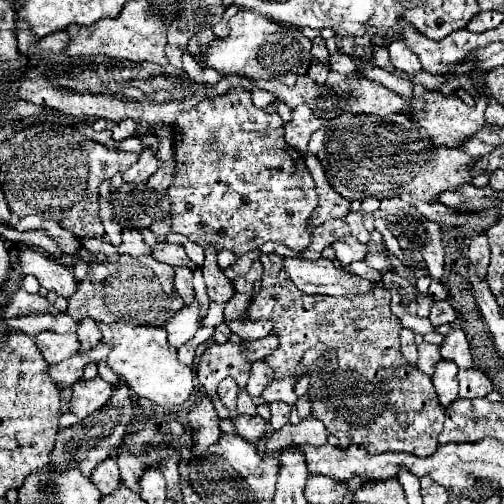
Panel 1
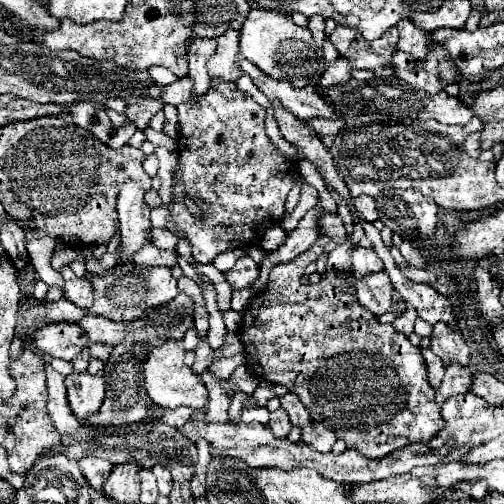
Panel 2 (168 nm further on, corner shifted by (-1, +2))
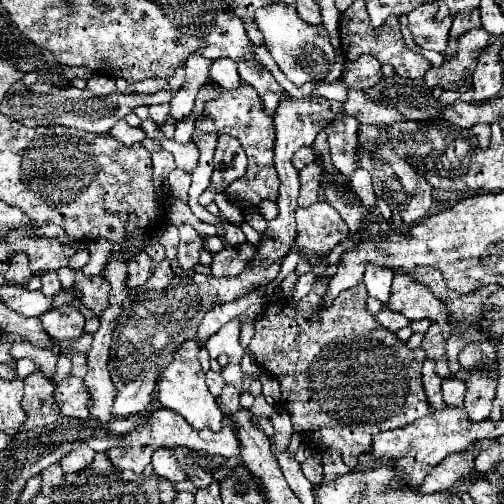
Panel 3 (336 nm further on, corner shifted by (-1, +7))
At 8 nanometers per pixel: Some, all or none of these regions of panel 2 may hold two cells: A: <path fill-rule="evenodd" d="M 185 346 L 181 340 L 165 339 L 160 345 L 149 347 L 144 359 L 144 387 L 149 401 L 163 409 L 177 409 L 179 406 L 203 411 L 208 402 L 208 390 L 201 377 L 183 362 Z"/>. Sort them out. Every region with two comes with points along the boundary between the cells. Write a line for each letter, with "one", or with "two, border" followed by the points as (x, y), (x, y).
A: one

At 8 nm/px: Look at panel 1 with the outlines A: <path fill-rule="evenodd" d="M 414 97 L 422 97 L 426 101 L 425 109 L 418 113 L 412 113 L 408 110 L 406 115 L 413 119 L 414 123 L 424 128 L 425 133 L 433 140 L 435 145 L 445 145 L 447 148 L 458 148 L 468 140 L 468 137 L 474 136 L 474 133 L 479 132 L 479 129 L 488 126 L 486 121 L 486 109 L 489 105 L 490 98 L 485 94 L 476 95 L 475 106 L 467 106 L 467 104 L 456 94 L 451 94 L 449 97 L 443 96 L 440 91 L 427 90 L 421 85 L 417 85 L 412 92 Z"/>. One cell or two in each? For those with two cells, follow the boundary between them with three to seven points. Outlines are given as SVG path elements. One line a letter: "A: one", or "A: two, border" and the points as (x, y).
A: one

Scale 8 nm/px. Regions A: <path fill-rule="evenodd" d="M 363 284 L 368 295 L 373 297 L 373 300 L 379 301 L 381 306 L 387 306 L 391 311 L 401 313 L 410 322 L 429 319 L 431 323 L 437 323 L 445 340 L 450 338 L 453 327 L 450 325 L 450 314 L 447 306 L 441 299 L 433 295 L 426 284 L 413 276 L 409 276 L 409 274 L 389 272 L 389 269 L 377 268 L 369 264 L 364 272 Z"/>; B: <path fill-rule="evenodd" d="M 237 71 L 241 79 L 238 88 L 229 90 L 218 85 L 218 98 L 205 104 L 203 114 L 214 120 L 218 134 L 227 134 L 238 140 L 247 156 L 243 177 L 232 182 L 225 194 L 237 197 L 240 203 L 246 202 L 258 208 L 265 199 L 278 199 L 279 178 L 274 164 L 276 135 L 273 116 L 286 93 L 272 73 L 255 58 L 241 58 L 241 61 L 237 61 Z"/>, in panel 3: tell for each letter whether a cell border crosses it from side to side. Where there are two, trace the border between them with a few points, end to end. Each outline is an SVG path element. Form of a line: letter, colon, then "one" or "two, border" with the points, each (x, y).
A: two, border (395, 273), (392, 277), (390, 300), (387, 306)
B: two, border (241, 83), (248, 84), (261, 100), (263, 109), (273, 115)

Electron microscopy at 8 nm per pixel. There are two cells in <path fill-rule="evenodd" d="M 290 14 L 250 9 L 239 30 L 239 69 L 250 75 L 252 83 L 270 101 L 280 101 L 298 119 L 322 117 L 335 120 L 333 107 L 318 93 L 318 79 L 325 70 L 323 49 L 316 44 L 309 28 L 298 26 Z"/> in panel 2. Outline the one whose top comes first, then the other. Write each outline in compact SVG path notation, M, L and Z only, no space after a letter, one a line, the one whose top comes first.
M250 9L239 30L239 55L270 78L288 80L295 88L318 87L326 65L323 49L316 44L309 28L294 22L290 14L284 12Z
M238 55L237 64L244 74L250 75L252 83L262 91L270 101L280 101L280 105L289 110L298 119L322 117L335 120L333 107L321 98L318 87L295 88L288 80L276 80L253 66L249 60Z

